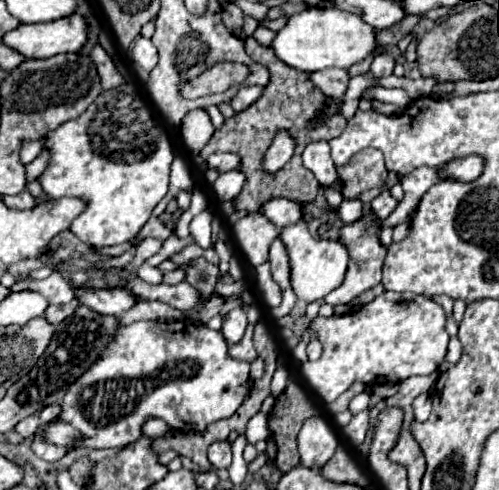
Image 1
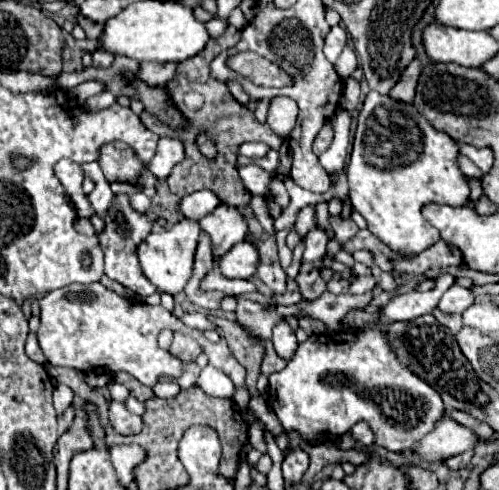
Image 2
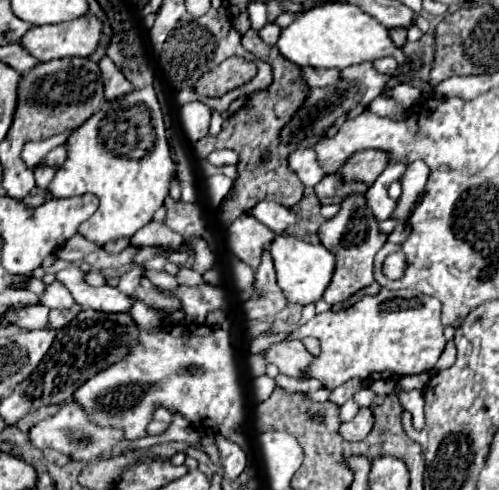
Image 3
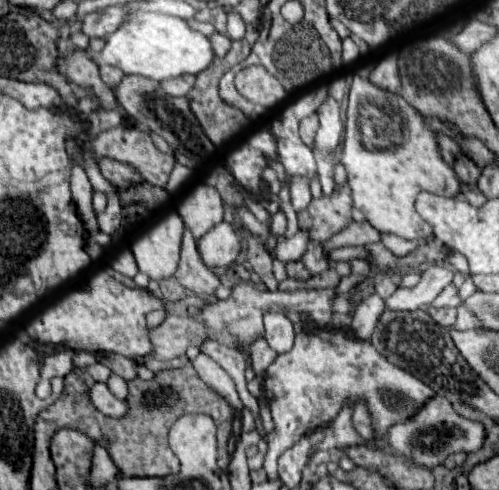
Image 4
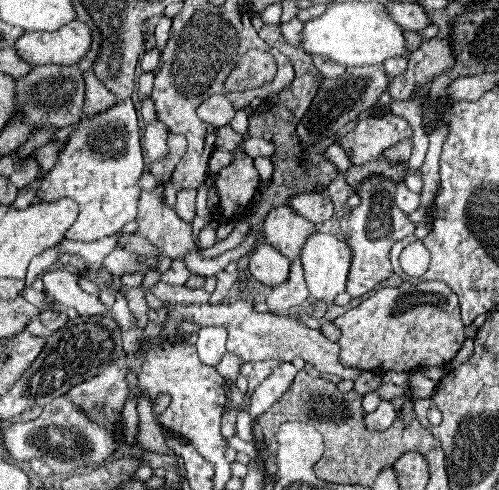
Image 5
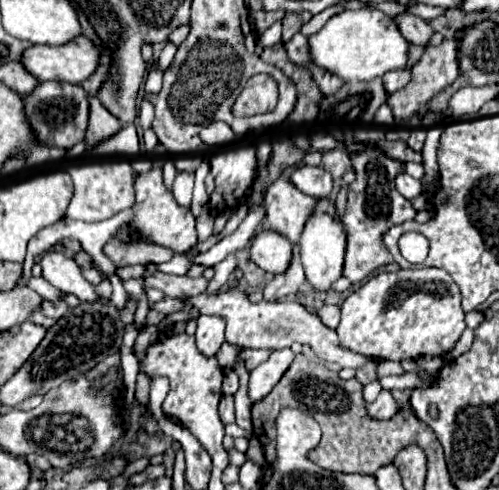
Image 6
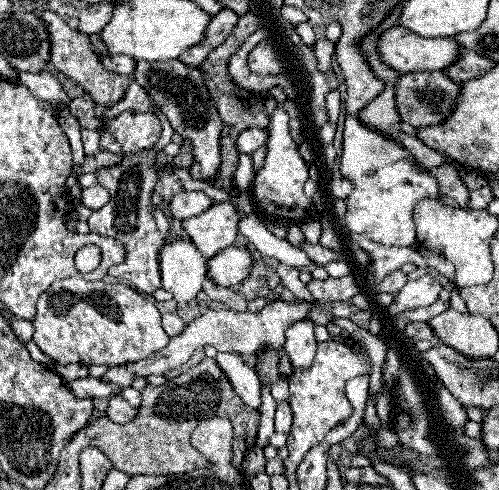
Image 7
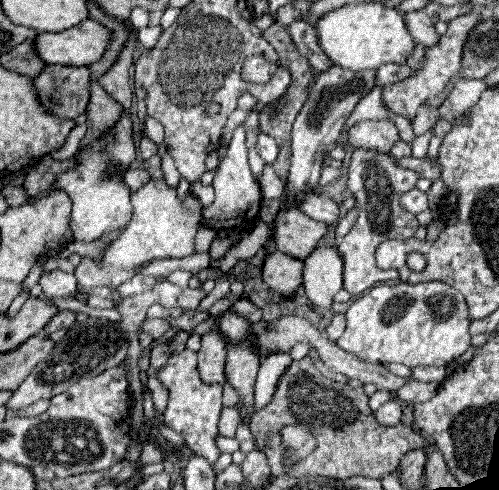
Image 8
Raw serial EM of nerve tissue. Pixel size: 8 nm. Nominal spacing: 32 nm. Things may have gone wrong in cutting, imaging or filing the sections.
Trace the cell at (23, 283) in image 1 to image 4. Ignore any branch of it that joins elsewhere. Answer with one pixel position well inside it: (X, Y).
(449, 299)

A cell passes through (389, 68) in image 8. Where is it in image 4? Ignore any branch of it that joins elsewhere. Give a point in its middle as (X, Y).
(110, 76)

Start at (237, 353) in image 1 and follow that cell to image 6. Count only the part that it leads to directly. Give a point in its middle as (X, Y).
(227, 355)

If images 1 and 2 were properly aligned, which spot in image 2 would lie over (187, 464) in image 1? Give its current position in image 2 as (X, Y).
(326, 473)

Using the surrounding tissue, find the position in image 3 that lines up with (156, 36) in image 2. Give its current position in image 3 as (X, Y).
(328, 41)

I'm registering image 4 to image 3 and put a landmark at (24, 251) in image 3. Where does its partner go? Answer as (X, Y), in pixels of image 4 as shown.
(484, 252)

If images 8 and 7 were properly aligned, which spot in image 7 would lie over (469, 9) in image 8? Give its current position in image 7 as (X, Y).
(41, 3)

